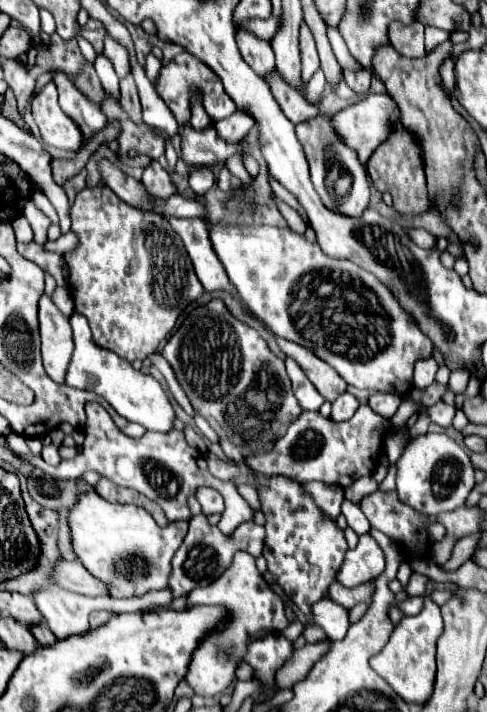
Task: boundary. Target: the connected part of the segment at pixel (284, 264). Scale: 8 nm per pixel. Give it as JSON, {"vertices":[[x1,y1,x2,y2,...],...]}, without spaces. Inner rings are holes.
{"vertices":[[208,226,212,246,240,292,242,302,280,338,312,350,328,362,354,388,408,396,414,386,414,364,432,356,432,342,420,330,416,320,402,308,398,298,374,276,352,260,338,260,324,254,318,242,308,242,304,234,292,228,274,226]]}

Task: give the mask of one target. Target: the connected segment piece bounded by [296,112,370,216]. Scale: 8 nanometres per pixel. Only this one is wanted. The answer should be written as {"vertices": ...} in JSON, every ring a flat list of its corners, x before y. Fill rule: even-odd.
{"vertices":[[322,112,306,122,296,124,296,136,304,146,304,152,310,164,310,178,322,202,330,210,336,210,340,214,360,216,366,210,368,198,370,198,368,174,366,174,366,168,360,164,358,152,350,148,332,126,332,116]]}

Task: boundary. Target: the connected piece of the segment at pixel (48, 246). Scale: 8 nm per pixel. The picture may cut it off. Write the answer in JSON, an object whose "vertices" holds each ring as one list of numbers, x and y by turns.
{"vertices":[[66,232,62,234,58,240,47,241,44,244,46,250,52,250,52,252,58,252,58,254,64,254,64,252,70,252,74,250,74,246,78,246,78,236,74,232]]}

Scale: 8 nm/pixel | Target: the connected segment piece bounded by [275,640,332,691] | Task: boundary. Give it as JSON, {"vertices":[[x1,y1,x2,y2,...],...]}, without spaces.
{"vertices":[[322,640,316,644,304,644,302,648,294,650,292,660,276,672,275,681,278,691,282,688,291,688,294,684,302,681,302,678,310,672,312,664,328,654,330,646,332,646,330,640]]}

